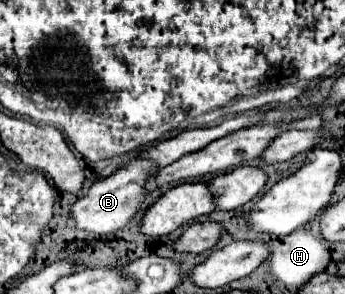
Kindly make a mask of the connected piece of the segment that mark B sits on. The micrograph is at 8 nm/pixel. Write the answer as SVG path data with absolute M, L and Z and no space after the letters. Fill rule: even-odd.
M135 158L129 166L117 170L115 174L95 180L93 186L89 188L89 192L85 196L81 196L71 206L71 214L75 218L77 228L89 230L89 232L95 232L95 234L111 234L115 230L125 228L139 214L141 206L151 196L151 192L145 188L145 184L147 184L149 178L155 178L155 174L159 170L161 170L161 166L157 166L153 160Z

